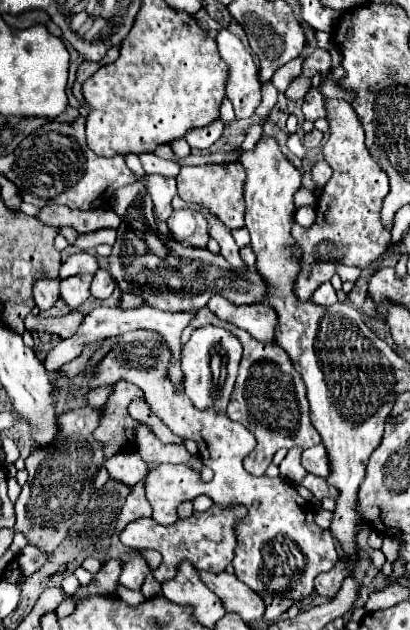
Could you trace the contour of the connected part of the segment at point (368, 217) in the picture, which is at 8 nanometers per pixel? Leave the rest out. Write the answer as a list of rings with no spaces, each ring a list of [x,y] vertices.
[[[327,97],[325,109],[325,119],[329,121],[329,141],[323,151],[333,175],[317,199],[317,219],[313,227],[299,227],[299,231],[293,231],[297,247],[301,249],[301,271],[295,279],[293,293],[297,293],[301,301],[309,301],[313,291],[333,277],[337,261],[369,269],[391,247],[391,233],[379,219],[381,201],[389,193],[387,175],[381,173],[381,167],[377,167],[375,159],[369,155],[363,143],[363,129],[353,107],[343,99]]]

